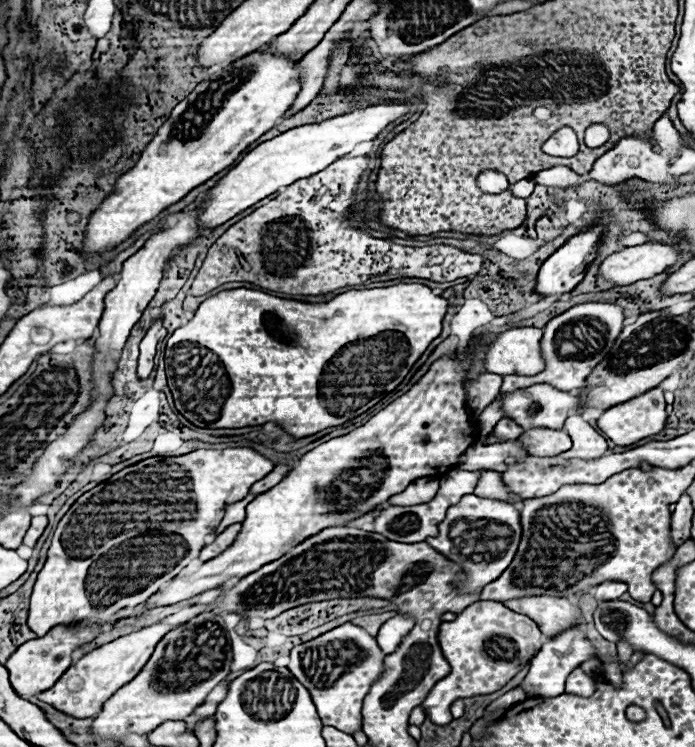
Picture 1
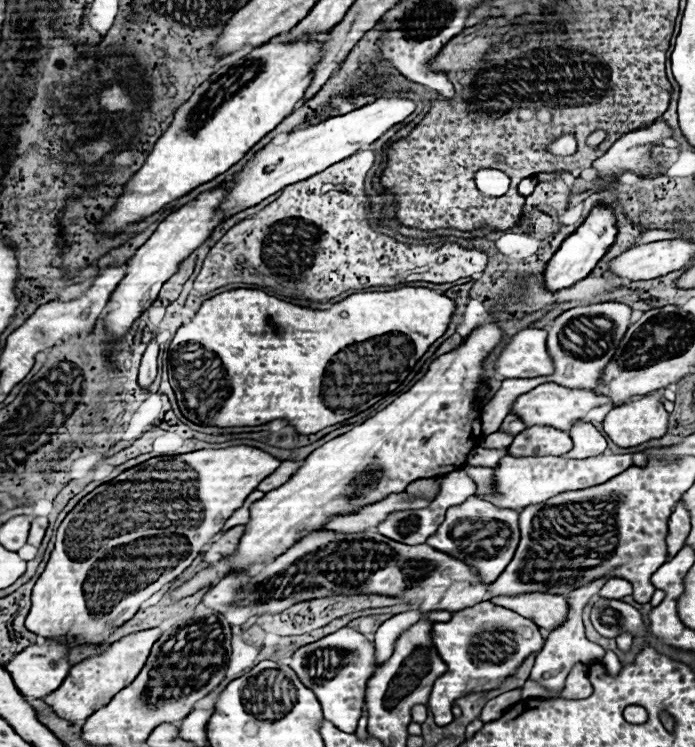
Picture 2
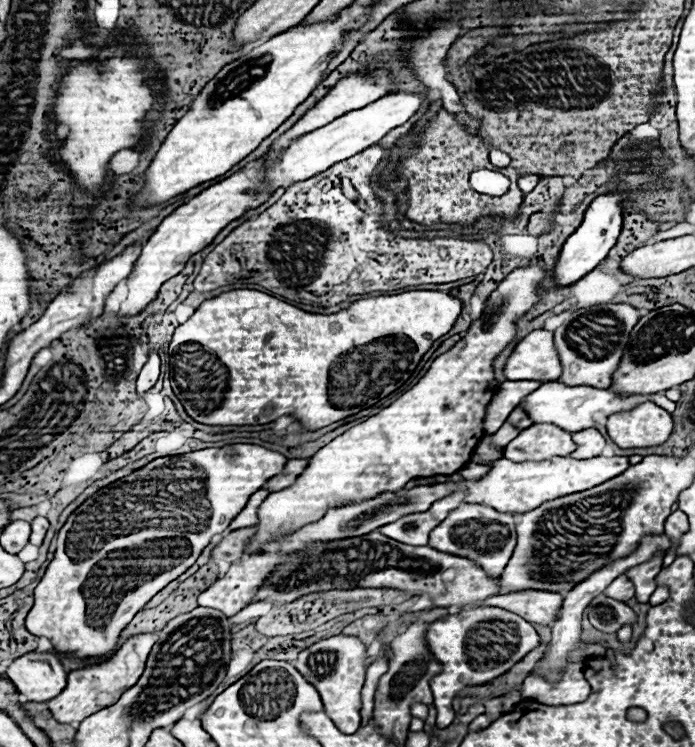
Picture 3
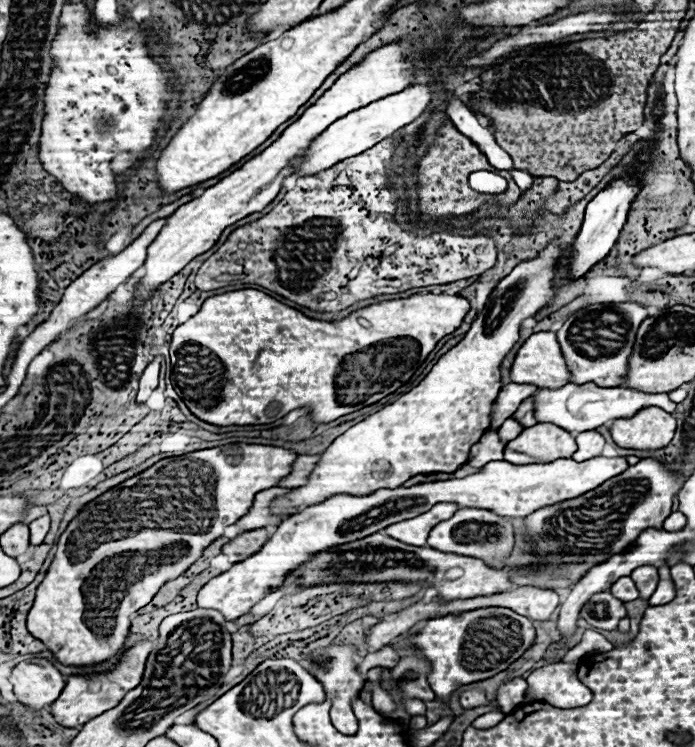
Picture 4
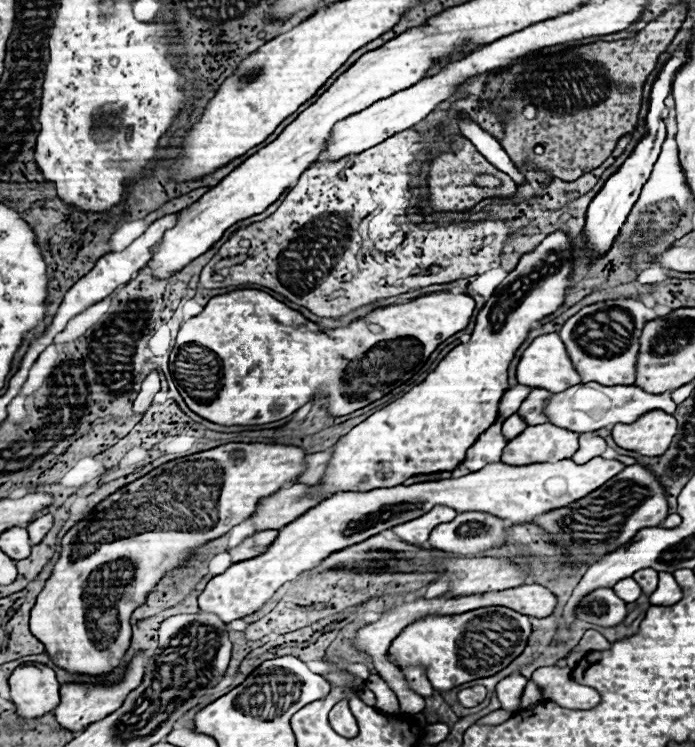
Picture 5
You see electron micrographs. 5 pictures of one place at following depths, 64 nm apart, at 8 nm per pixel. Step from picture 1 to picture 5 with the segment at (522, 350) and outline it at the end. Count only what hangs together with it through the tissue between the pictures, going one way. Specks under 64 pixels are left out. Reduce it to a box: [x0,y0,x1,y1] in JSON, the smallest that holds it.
[516,332,580,394]

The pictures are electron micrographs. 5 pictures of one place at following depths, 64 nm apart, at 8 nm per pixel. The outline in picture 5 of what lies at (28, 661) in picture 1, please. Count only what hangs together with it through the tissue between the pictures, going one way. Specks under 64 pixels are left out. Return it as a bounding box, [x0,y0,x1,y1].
[10,664,58,720]

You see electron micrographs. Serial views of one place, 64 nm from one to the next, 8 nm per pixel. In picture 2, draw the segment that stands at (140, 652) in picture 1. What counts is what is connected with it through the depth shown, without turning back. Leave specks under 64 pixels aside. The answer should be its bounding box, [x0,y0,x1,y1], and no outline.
[44,628,162,722]

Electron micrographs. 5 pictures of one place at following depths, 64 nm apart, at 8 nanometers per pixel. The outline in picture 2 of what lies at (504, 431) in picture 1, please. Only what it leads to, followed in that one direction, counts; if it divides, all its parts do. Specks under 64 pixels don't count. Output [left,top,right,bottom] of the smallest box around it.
[500,414,526,436]

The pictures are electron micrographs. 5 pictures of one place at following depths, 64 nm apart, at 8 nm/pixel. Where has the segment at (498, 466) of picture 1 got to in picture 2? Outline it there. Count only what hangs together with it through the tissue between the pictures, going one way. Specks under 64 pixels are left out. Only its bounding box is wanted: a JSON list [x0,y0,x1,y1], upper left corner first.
[466,446,508,468]

